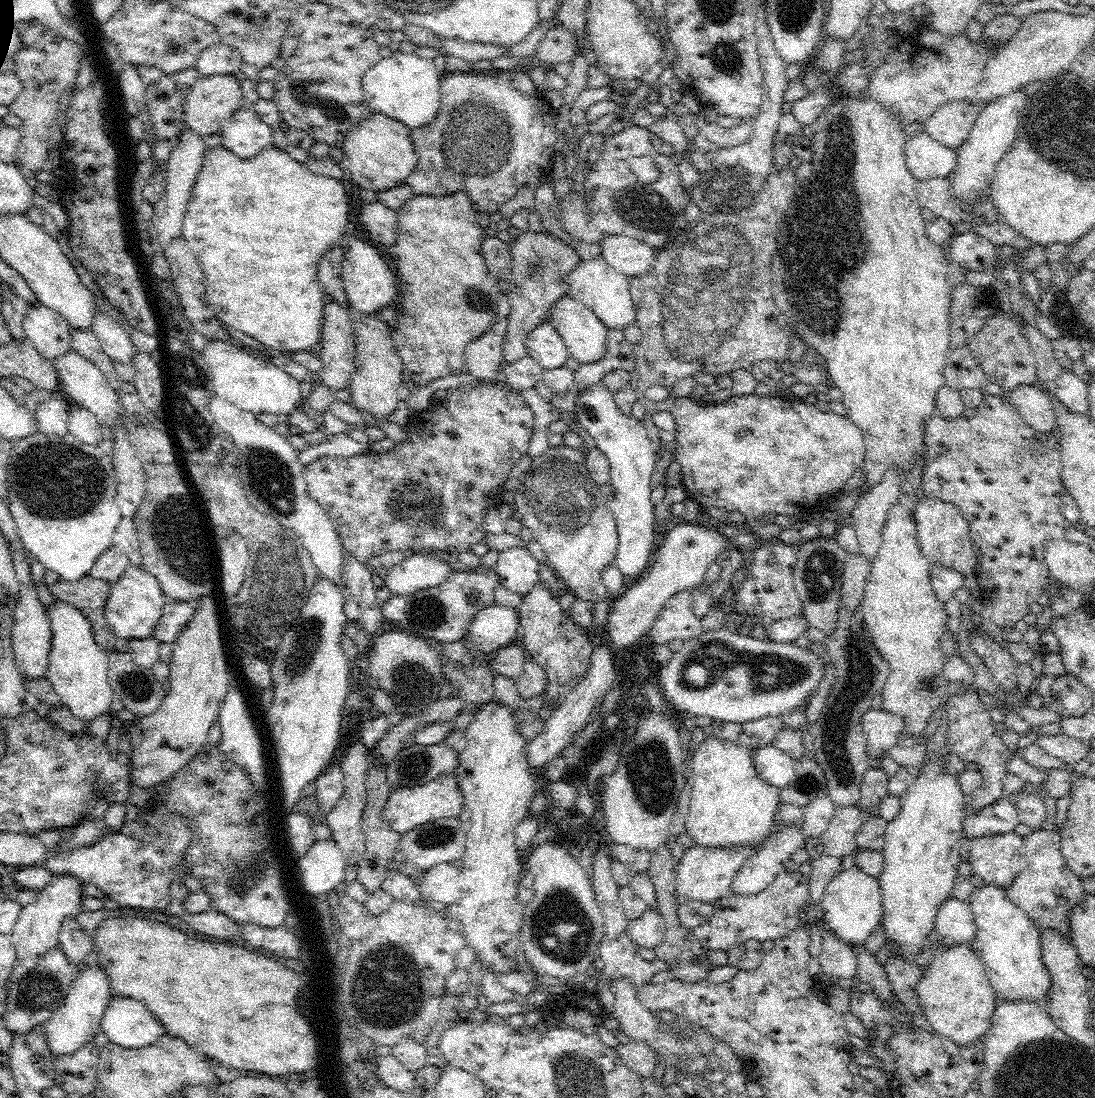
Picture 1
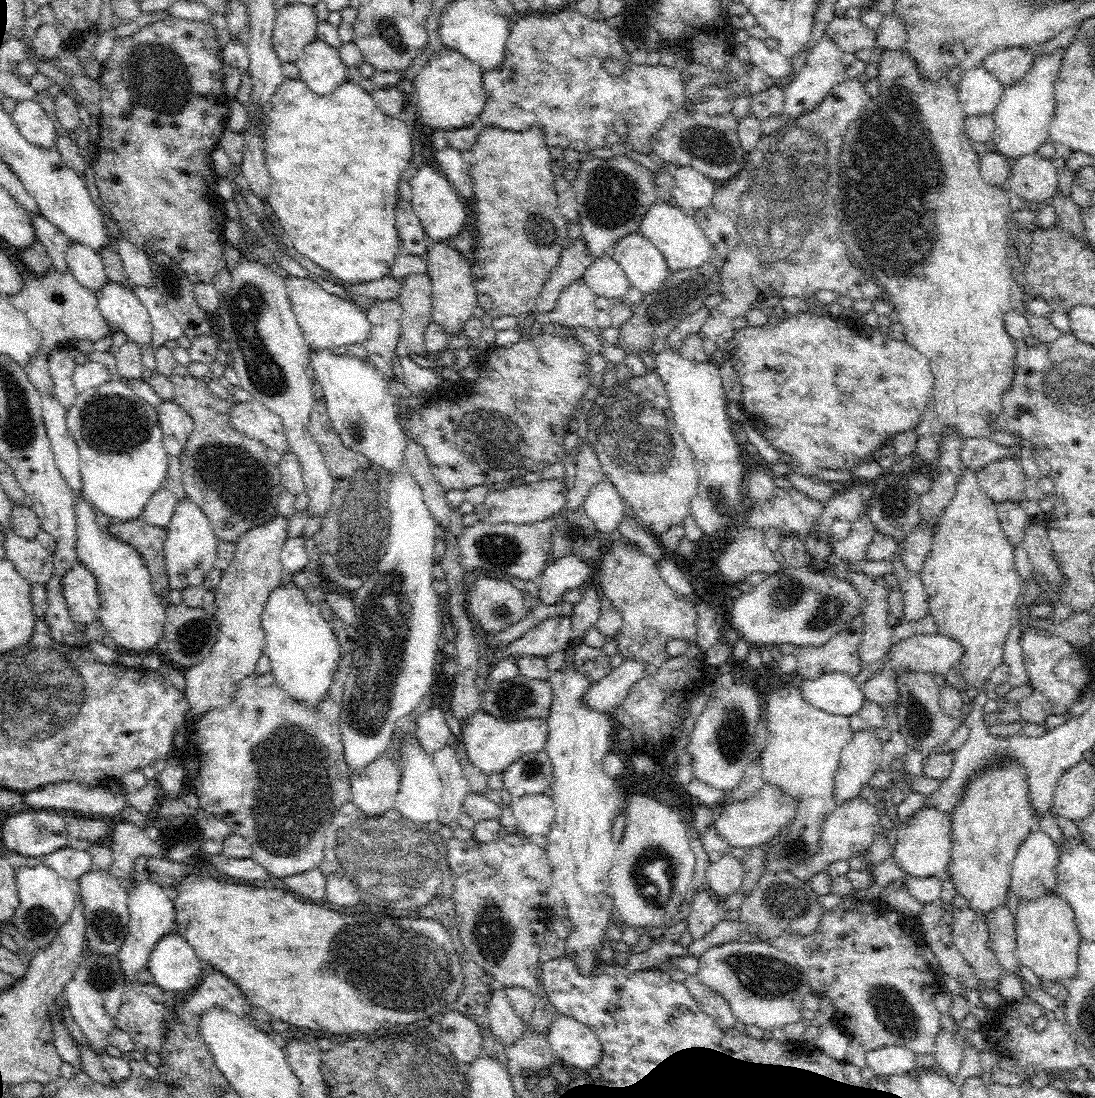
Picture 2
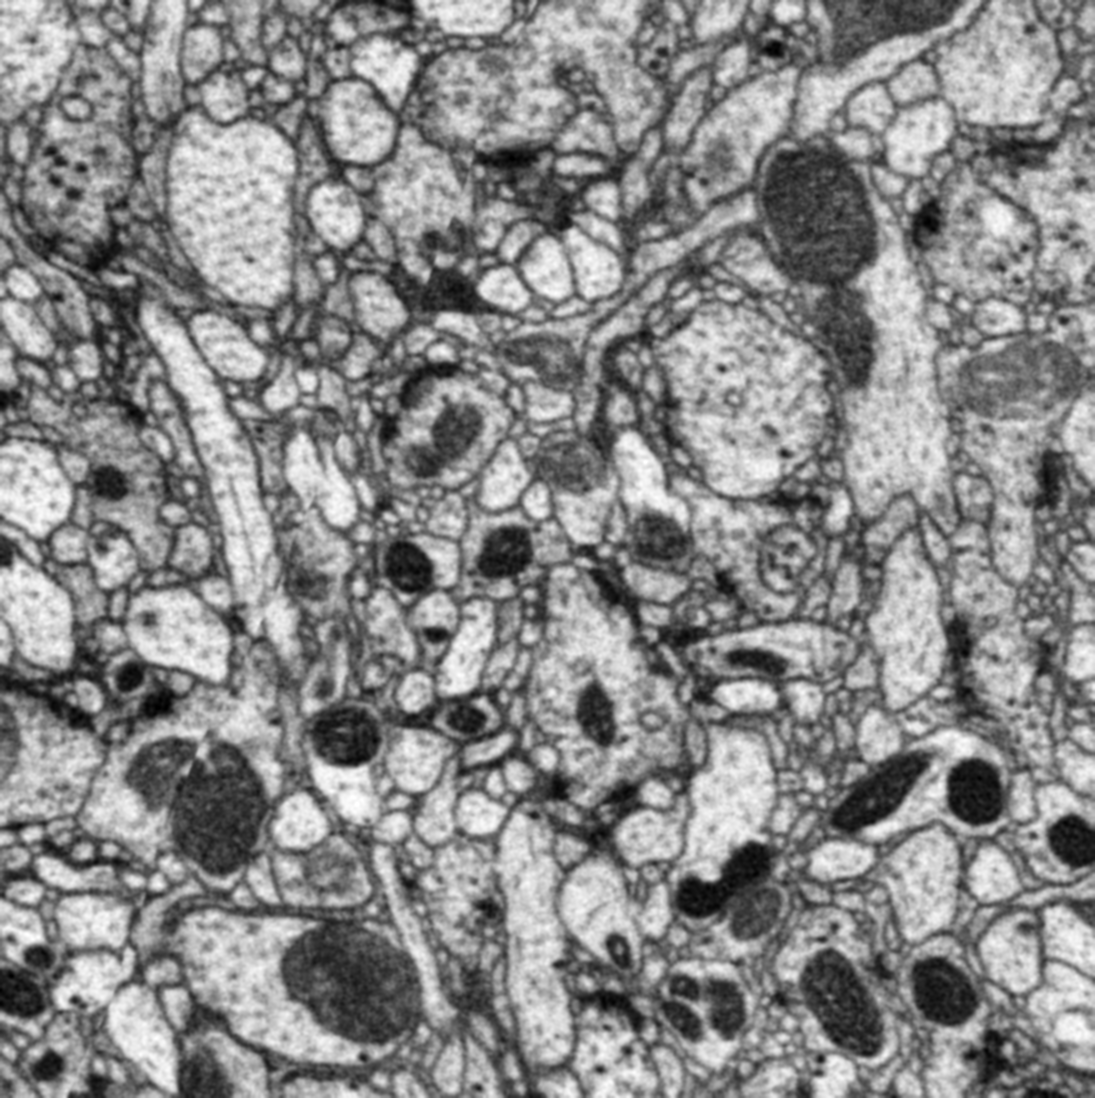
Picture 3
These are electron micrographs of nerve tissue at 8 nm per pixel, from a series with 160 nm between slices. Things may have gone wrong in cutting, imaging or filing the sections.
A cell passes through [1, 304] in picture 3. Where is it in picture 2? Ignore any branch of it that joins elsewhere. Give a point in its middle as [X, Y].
[119, 307]

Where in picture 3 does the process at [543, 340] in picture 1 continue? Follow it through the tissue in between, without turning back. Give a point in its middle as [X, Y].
[503, 288]

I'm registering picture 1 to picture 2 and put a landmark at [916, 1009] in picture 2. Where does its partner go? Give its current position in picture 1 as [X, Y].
[834, 1079]

